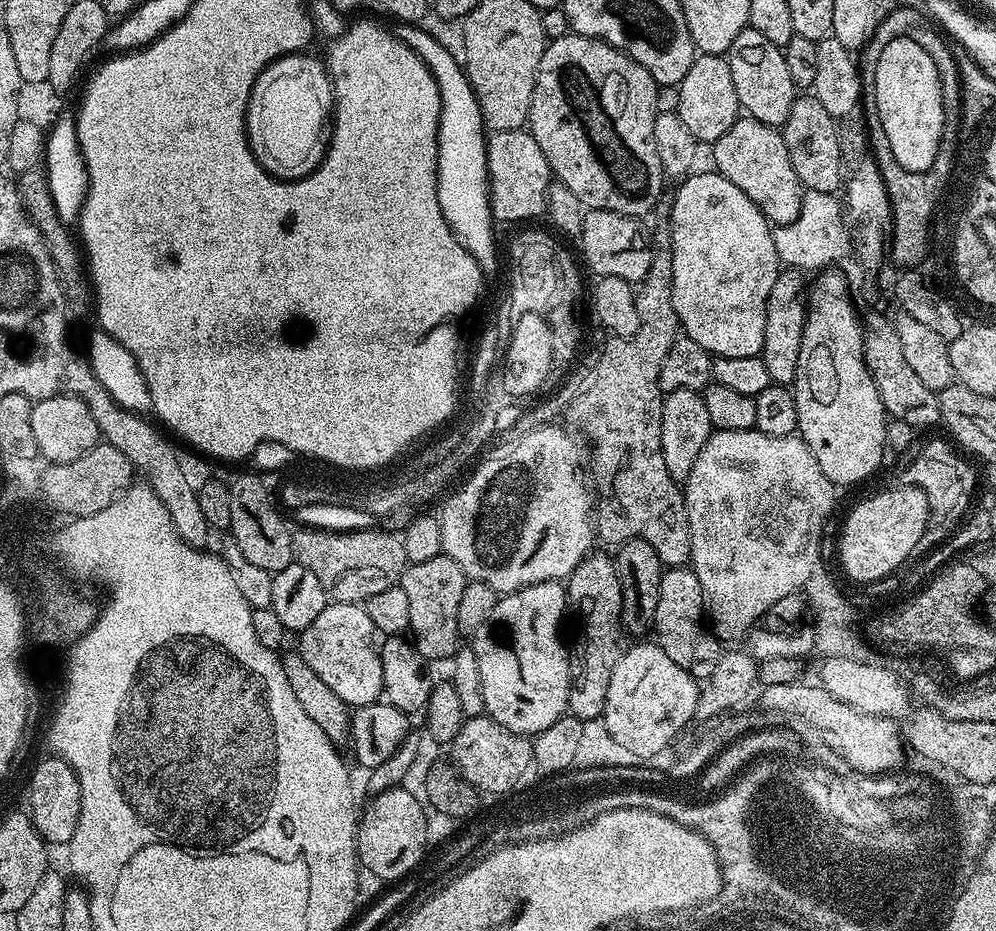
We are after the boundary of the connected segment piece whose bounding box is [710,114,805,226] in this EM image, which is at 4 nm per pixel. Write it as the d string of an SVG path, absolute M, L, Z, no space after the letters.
M744 114L710 146L715 171L726 177L758 210L768 223L773 226L794 222L802 210L805 189L800 183L798 174L790 162L790 150L786 150L784 133L780 128L758 122L752 116Z

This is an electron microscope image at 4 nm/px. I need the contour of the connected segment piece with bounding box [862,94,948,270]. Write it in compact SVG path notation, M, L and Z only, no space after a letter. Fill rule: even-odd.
M865 95L862 100L862 112L863 108L862 120L866 125L871 157L881 172L889 206L892 208L890 260L897 269L903 270L909 264L914 265L923 256L923 239L925 238L925 229L928 227L932 198L936 188L939 187L940 176L945 176L945 169L948 169L948 165L944 165L944 168L936 168L936 176L927 176L925 172L911 172L898 166L898 162L886 142L886 130L880 128L875 96Z

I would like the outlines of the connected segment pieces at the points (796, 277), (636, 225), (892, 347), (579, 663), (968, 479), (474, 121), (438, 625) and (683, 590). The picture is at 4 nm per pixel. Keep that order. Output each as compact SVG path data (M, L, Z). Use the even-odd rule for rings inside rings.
M785 267L774 278L770 298L766 298L766 334L759 356L766 362L766 374L773 384L792 386L798 374L798 354L802 350L802 330L806 326L808 292L805 273L799 268Z
M587 209L584 213L582 230L578 237L580 248L588 268L597 277L617 276L623 280L639 282L648 277L654 240L644 229L645 221L634 216L623 216L610 210Z
M872 310L869 316L863 317L864 329L864 361L874 384L884 403L884 411L893 420L910 422L910 426L917 430L932 428L941 423L940 398L914 375L913 368L907 364L902 354L902 341L898 339L898 330L891 319L883 316L883 311Z
M599 550L589 554L566 577L566 604L571 611L573 608L580 612L581 624L576 645L570 648L572 685L568 687L568 712L585 722L599 721L604 714L611 675L622 653L622 586L618 582L615 559L611 555L603 556Z
M947 439L944 440L936 440L933 444L926 445L905 466L904 473L901 474L899 480L901 485L910 488L920 488L922 494L926 494L928 526L932 530L935 530L935 528L955 529L965 519L966 513L970 508L968 503L971 500L973 503L974 500L974 494L972 498L972 491L976 488L975 470L963 460L965 457Z
M403 22L395 25L396 36L430 70L434 82L438 82L438 94L440 95L440 121L438 122L438 154L436 155L436 185L438 186L438 206L442 206L442 214L450 226L450 230L462 242L462 246L478 262L478 266L488 278L492 278L496 271L502 266L502 256L496 253L496 228L497 225L492 219L492 207L488 197L488 163L486 162L486 150L488 142L486 139L486 129L482 110L478 106L478 98L474 98L474 90L470 86L467 74L464 73L463 63L439 40L436 36L431 36L426 29L420 28L419 23L405 24Z
M443 554L430 558L430 562L409 564L400 575L398 587L406 590L406 599L410 602L410 639L425 661L451 661L456 649L461 647L458 602L462 598L465 583L462 566L458 566L454 558Z
M665 567L662 586L658 590L658 614L654 625L654 636L667 657L678 666L685 668L697 681L707 680L714 670L722 654L722 644L706 623L702 582L698 582L691 567Z

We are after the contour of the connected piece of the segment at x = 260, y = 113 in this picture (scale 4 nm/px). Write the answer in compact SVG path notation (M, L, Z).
M293 54L279 56L273 64L267 64L258 74L254 86L250 90L250 102L246 110L246 130L248 145L256 161L280 180L301 180L324 161L328 146L332 139L334 127L334 105L336 93L332 87L332 77L328 74L325 61L315 60L309 54Z

